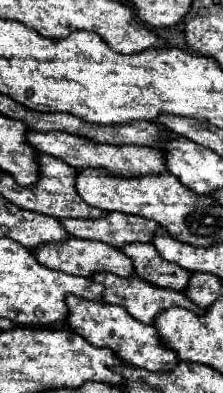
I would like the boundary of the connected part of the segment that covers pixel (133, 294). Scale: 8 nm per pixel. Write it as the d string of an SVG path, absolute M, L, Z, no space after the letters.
M95 273L91 279L105 285L105 291L103 291L103 301L105 301L105 303L123 307L127 313L131 313L137 321L141 321L141 323L145 323L145 325L153 325L155 317L157 317L161 311L171 309L171 307L183 307L183 309L189 309L189 311L193 311L193 313L197 313L197 315L203 315L203 313L205 313L205 311L199 309L185 293L151 285L149 281L143 281L143 279L137 277L137 275L133 275L133 277L119 277L119 275L113 275L113 273Z

